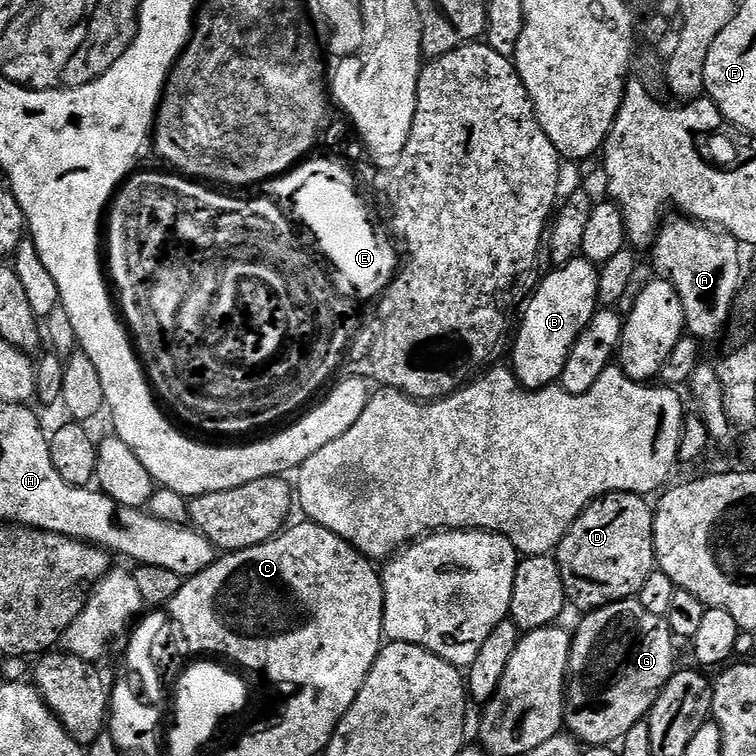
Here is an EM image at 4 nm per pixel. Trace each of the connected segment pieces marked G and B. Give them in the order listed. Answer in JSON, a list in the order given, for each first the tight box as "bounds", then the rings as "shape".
[{"bounds":[566,599,677,746],"shape":[[[639,599],[615,600],[613,604],[603,604],[601,608],[593,608],[587,613],[588,616],[572,636],[572,653],[568,655],[568,679],[566,681],[566,728],[571,735],[575,736],[577,741],[583,742],[588,746],[608,746],[613,742],[623,741],[625,734],[631,730],[635,724],[641,723],[651,712],[652,707],[656,705],[656,699],[660,697],[660,691],[668,684],[668,680],[677,671],[676,648],[672,645],[674,633],[672,625],[661,613],[652,612],[640,603]]]},{"bounds":[511,258,601,386],"shape":[[[577,258],[568,264],[551,269],[553,272],[541,282],[524,312],[520,337],[511,367],[517,381],[528,386],[552,386],[559,381],[566,366],[566,358],[584,328],[598,311],[599,278],[601,269],[587,258]]]}]

